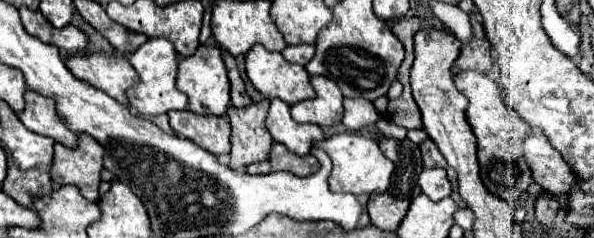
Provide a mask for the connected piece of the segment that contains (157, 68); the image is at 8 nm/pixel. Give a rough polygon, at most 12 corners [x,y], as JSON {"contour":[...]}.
{"contour":[[149,38],[129,58],[127,92],[141,116],[185,110],[171,40]]}

